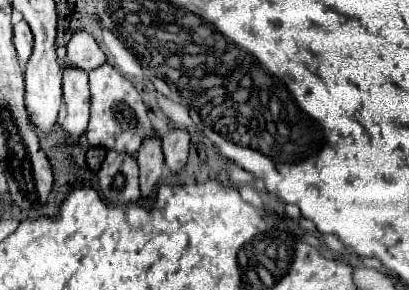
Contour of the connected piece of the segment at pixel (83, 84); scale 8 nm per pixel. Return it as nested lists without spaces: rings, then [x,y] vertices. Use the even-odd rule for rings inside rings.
[[[75,66],[63,68],[63,102],[67,116],[63,120],[63,128],[71,134],[73,140],[77,140],[85,130],[89,122],[89,82],[87,74],[83,70],[77,70]]]

